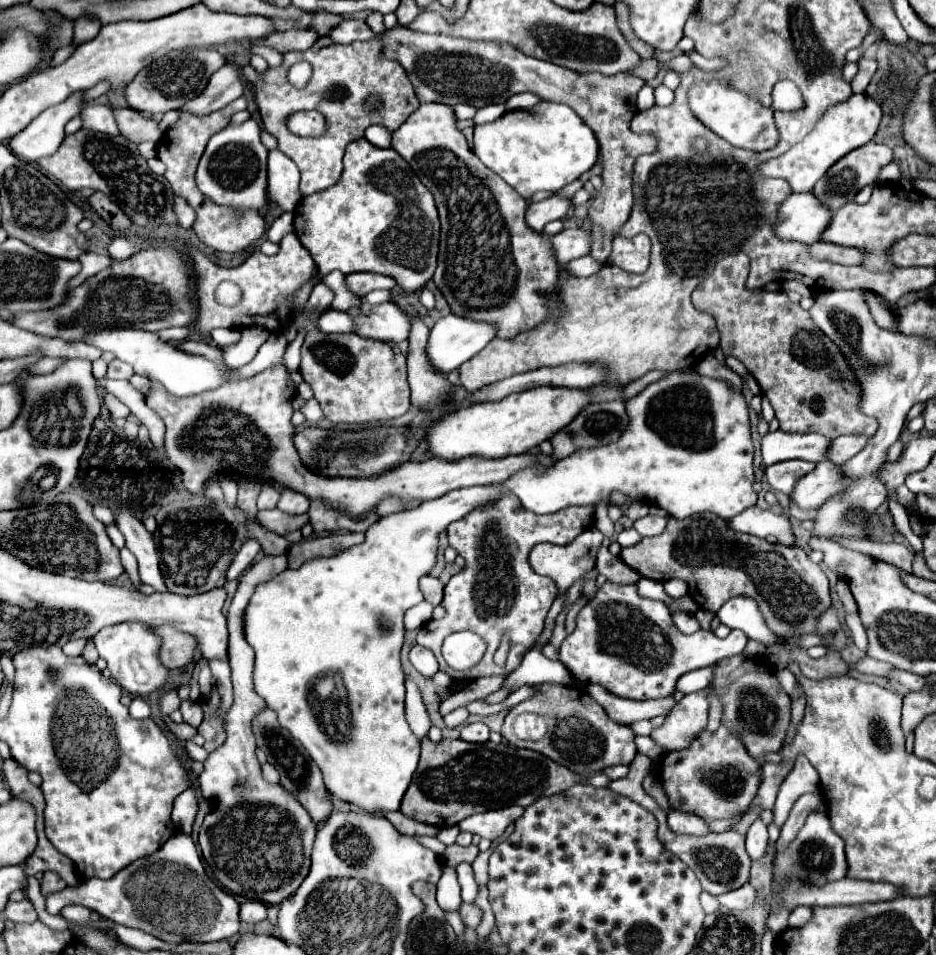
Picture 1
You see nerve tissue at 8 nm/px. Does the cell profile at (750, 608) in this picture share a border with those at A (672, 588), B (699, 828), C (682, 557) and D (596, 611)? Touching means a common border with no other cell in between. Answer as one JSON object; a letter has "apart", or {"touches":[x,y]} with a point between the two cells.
{"A":"apart","B":"apart","C":{"touches":[761,613]},"D":{"touches":[741,631]}}

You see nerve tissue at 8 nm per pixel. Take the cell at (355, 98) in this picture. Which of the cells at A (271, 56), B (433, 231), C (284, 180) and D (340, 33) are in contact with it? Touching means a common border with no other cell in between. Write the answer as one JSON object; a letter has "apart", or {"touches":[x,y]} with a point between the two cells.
{"A":{"touches":[277,66]},"B":{"touches":[341,170]},"C":{"touches":[295,165]},"D":{"touches":[351,42]}}

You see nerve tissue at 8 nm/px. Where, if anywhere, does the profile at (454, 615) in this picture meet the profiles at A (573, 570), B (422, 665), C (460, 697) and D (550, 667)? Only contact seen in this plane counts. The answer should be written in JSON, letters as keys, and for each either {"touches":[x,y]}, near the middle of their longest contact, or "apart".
{"A":{"touches":[556,544]},"B":{"touches":[427,648]},"C":{"touches":[487,675]},"D":{"touches":[520,661]}}

